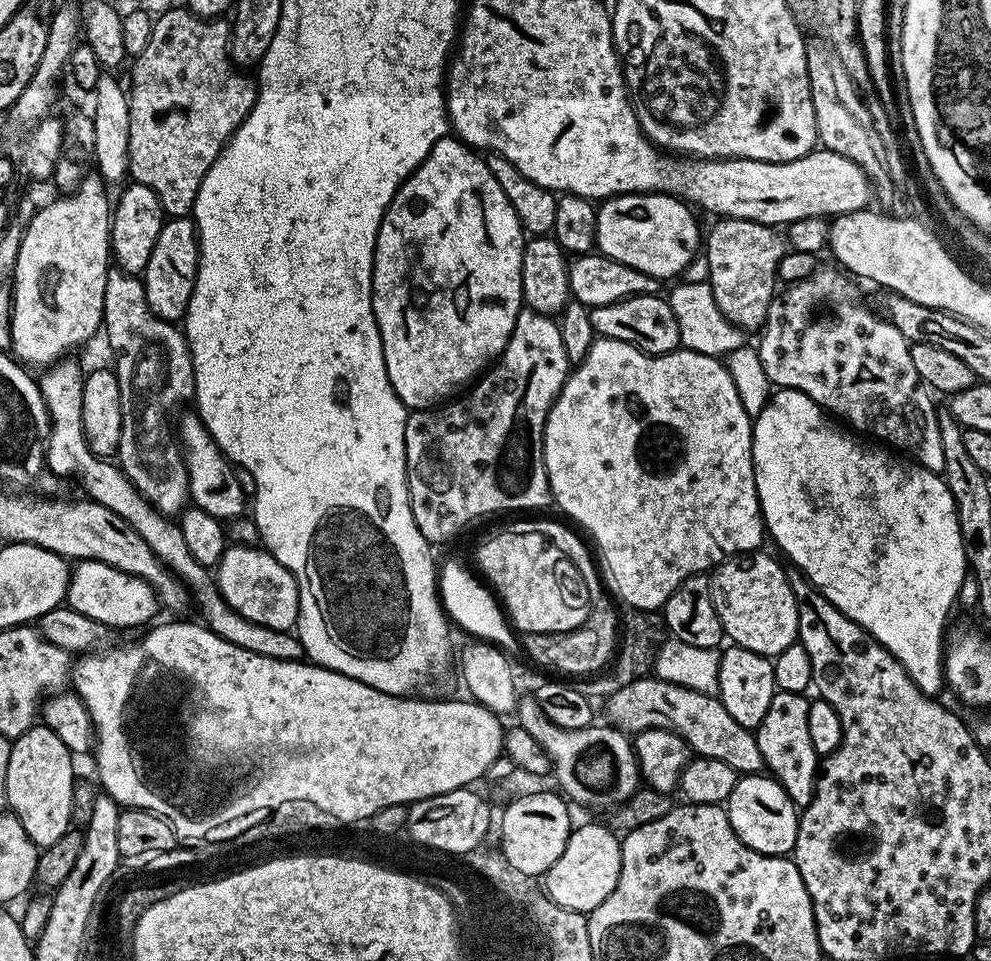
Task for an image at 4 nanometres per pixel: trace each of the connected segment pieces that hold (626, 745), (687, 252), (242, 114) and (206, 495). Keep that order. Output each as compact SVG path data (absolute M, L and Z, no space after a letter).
M521 695L516 701L515 719L518 727L526 730L534 742L542 746L548 759L552 762L551 775L556 776L555 787L573 805L581 804L584 808L609 808L625 804L641 787L640 763L636 760L636 750L633 741L624 732L613 731L612 736L612 764L604 752L596 752L607 738L608 732L604 728L589 726L578 730L566 730L562 726L554 726L546 714L542 714L542 706L538 706L535 695Z
M626 192L623 196L609 196L596 210L595 251L653 276L655 280L667 282L695 256L697 259L701 251L702 228L700 232L695 214L685 201L663 192Z
M187 6L168 8L153 19L149 42L133 64L136 65L132 68L132 88L127 93L130 116L127 175L135 183L150 186L169 217L188 216L202 178L206 178L232 133L250 114L256 101L257 81L232 62L229 21L204 19Z
M181 415L178 420L178 439L184 454L184 465L188 467L188 492L195 507L206 510L206 514L216 516L221 522L243 517L245 485L234 476L234 467L221 452L216 441L208 433L208 427L199 415Z

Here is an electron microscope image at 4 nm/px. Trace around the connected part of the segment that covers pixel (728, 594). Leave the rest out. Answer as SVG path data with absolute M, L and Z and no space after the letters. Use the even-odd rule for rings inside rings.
M757 550L727 557L711 573L710 594L714 598L714 610L718 610L725 637L735 647L775 658L797 643L800 635L798 602L789 573L784 573L785 565L781 564L767 556L764 550Z

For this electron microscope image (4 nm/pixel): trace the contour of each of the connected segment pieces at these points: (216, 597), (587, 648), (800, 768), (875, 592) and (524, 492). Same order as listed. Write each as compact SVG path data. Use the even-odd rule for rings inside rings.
M61 358L54 364L47 365L43 369L44 373L39 373L38 383L40 385L40 393L44 399L44 405L48 408L48 417L52 419L52 432L48 436L48 450L46 453L46 468L49 473L53 472L56 476L73 476L78 483L84 487L83 495L87 499L98 502L102 506L106 506L106 510L114 510L114 514L118 514L130 526L134 526L134 530L138 530L138 534L142 534L142 538L150 550L154 550L157 558L166 565L172 575L179 578L181 582L187 586L190 593L191 603L194 608L200 611L199 619L204 627L209 628L214 634L218 634L222 638L226 638L226 642L234 642L234 646L242 646L242 650L250 650L254 654L262 654L266 658L278 658L279 660L298 660L305 659L304 647L300 644L299 636L291 631L279 632L273 628L267 628L261 624L250 622L246 618L242 618L242 614L238 614L228 603L220 597L220 589L216 587L216 577L206 566L202 566L202 562L198 562L198 558L194 558L194 554L190 554L190 550L186 546L186 542L182 538L182 530L179 523L175 519L163 516L151 502L135 486L130 482L130 478L126 478L126 474L115 463L109 462L107 459L95 456L90 450L90 446L84 437L84 427L82 426L82 386L84 385L85 369L80 369L80 364L73 358Z
M574 549L573 552L570 552L570 559L579 568L582 578L586 582L586 590L590 594L590 608L586 622L582 622L577 628L569 632L527 633L522 640L522 652L523 655L528 655L538 667L552 672L548 674L559 674L564 678L588 678L609 667L618 647L618 633L622 628L622 620L618 612L616 616L616 608L612 605L613 597L610 595L605 581L602 576L602 581L600 581L595 566L584 557L583 550ZM603 583L606 589L604 589ZM607 591L610 597L608 597ZM556 672L561 672L561 674Z
M777 690L770 702L770 710L766 710L766 718L762 718L762 722L754 730L764 759L763 767L773 780L779 782L782 790L786 790L792 803L800 810L810 806L818 775L818 757L810 739L809 715L810 700L805 693Z
M793 388L773 391L768 405L762 410L762 414L758 414L754 418L752 465L756 471L756 493L760 499L760 514L764 517L767 535L788 555L789 561L787 560L787 563L789 565L792 563L813 588L816 588L834 606L838 606L838 610L842 614L846 614L846 618L850 618L858 626L865 628L868 635L875 638L906 669L908 677L916 683L918 690L922 690L930 697L939 697L940 687L943 689L946 684L944 679L944 654L946 651L944 623L948 620L948 611L951 608L953 610L956 604L956 596L959 594L959 588L966 575L966 561L962 550L962 534L958 530L956 503L946 486L943 475L926 470L922 465L881 446L879 443L869 442L867 439L853 434L847 427L837 423L809 396Z
M524 306L521 307L518 318L514 322L514 330L510 334L504 352L471 385L470 390L465 391L463 395L451 402L445 402L435 408L416 410L409 415L404 427L404 457L406 458L406 470L408 471L408 497L414 514L414 522L418 526L418 530L422 530L422 534L428 540L429 545L436 546L443 540L454 539L471 520L476 520L479 516L488 516L491 512L508 512L511 508L544 508L547 504L551 505L553 503L550 482L544 465L544 431L552 404L563 390L569 371L570 365L566 358L566 350L562 346L559 323L551 316L543 316L534 309Z

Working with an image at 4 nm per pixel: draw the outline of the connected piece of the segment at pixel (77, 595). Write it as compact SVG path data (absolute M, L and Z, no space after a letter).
M81 560L71 569L68 577L67 607L84 614L96 622L108 624L115 630L147 625L158 609L158 597L151 584L140 576L131 576L114 566L106 566L97 560Z

